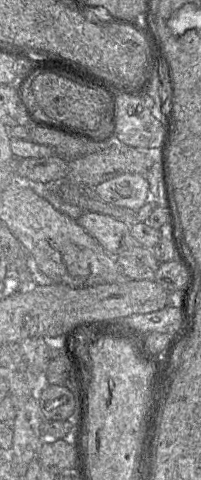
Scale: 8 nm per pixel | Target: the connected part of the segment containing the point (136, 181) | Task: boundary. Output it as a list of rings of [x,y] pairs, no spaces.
[[[125,173],[95,187],[99,197],[113,205],[139,210],[150,201],[149,182],[143,174]]]

